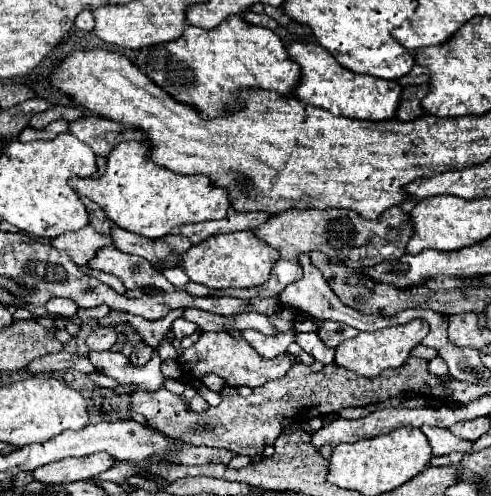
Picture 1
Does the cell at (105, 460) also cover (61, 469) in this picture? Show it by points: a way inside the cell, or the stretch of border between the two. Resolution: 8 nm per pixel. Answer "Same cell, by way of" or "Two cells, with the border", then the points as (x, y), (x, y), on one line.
Same cell, by way of (84, 466)

